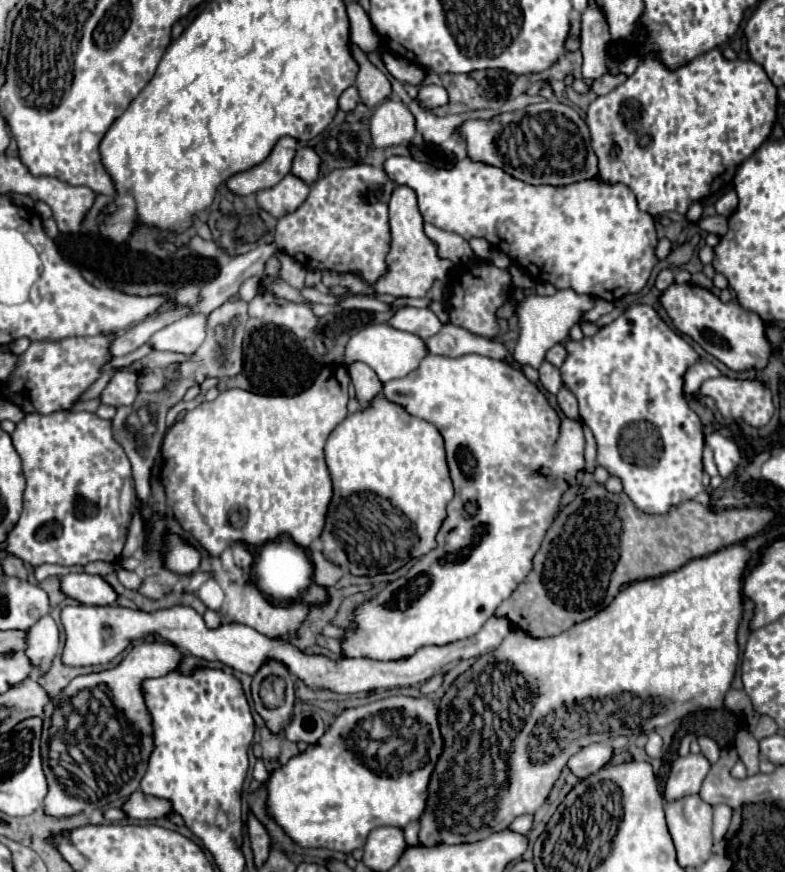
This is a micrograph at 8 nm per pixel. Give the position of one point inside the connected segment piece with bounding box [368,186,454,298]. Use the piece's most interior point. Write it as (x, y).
(412, 266)

